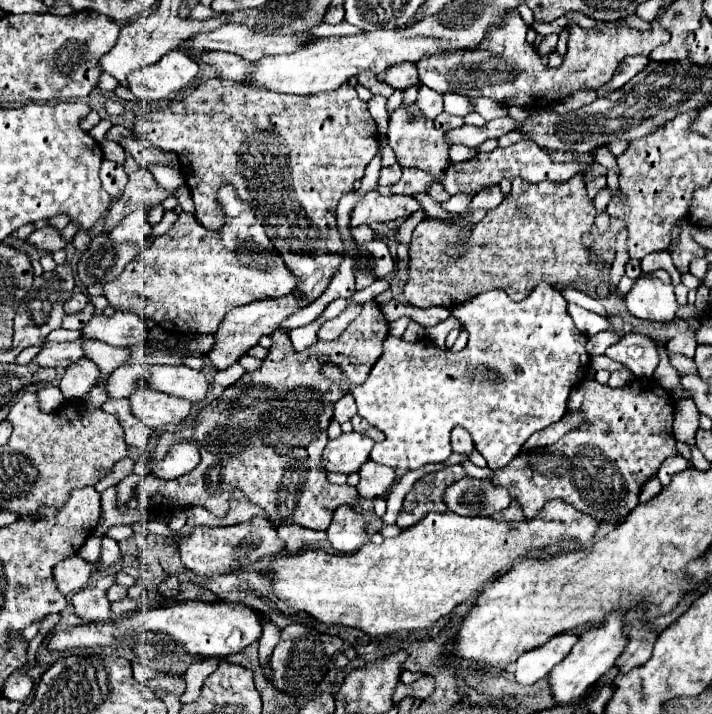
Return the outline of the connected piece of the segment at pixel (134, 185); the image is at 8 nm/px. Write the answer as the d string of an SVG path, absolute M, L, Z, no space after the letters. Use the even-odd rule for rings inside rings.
M139 169L128 176L128 183L122 193L121 198L108 210L104 230L115 228L118 220L125 218L130 212L133 212L141 202L154 206L162 204L164 198L168 198L174 192L160 192L158 184L152 178L152 172L140 171Z

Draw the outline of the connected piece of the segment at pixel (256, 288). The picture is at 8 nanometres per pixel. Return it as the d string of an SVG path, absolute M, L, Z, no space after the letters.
M222 184L218 188L218 204L224 210L226 220L220 230L208 230L192 214L182 212L170 232L160 236L148 250L142 252L142 260L132 260L116 280L104 284L104 294L110 300L110 306L120 312L134 312L140 318L148 318L170 334L214 334L220 320L232 308L254 300L280 298L292 292L296 288L296 280L266 236L264 226L252 212L252 206L238 196L238 190L232 184Z

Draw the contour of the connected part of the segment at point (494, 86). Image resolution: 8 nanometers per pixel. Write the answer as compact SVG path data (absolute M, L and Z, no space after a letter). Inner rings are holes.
M669 5L662 6L652 20L650 32L640 32L618 22L598 22L596 28L584 30L578 24L570 22L568 52L562 66L550 68L542 64L542 58L534 46L526 42L524 20L518 10L506 10L500 22L492 24L486 30L484 40L470 50L450 50L424 56L416 68L424 86L444 94L454 92L462 96L484 96L496 100L504 106L520 106L526 110L544 108L560 102L566 96L576 94L578 90L596 90L600 84L606 84L618 62L626 56L650 56L650 52L668 42L668 32L658 26L658 18Z

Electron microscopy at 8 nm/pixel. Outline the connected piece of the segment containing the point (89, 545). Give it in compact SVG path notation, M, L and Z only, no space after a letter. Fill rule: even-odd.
M90 536L88 540L86 540L86 544L80 548L80 556L84 556L84 558L88 558L88 560L96 560L98 556L100 556L100 542L102 542L102 536Z

